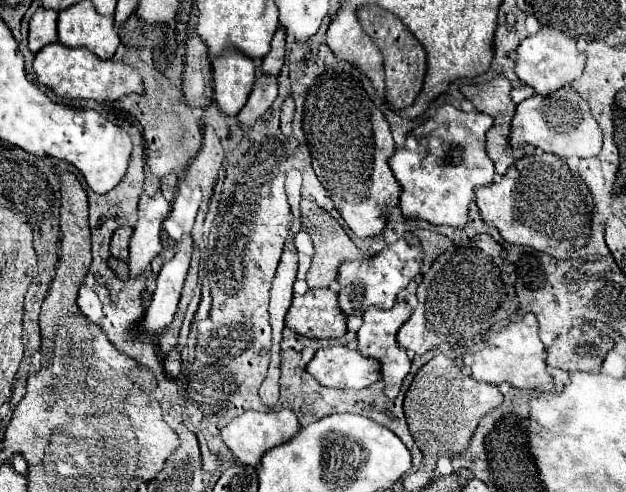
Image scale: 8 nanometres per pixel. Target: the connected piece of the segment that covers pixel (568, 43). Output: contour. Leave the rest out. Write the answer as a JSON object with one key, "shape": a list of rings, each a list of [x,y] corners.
{"shape":[[[543,26],[537,34],[525,38],[517,48],[515,74],[523,84],[531,86],[539,94],[549,94],[571,84],[583,74],[583,68],[585,68],[585,54],[577,50],[573,38],[565,36],[561,30],[555,28]]]}

